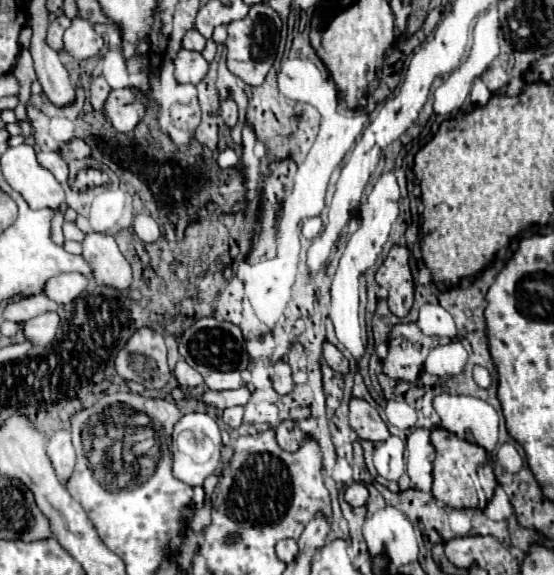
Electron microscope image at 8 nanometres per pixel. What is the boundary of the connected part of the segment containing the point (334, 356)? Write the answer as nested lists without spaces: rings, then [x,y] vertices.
[[[324,342],[324,360],[328,362],[328,366],[332,370],[336,370],[340,374],[348,374],[350,372],[350,364],[344,358],[344,354],[336,346],[332,346],[330,342]]]

